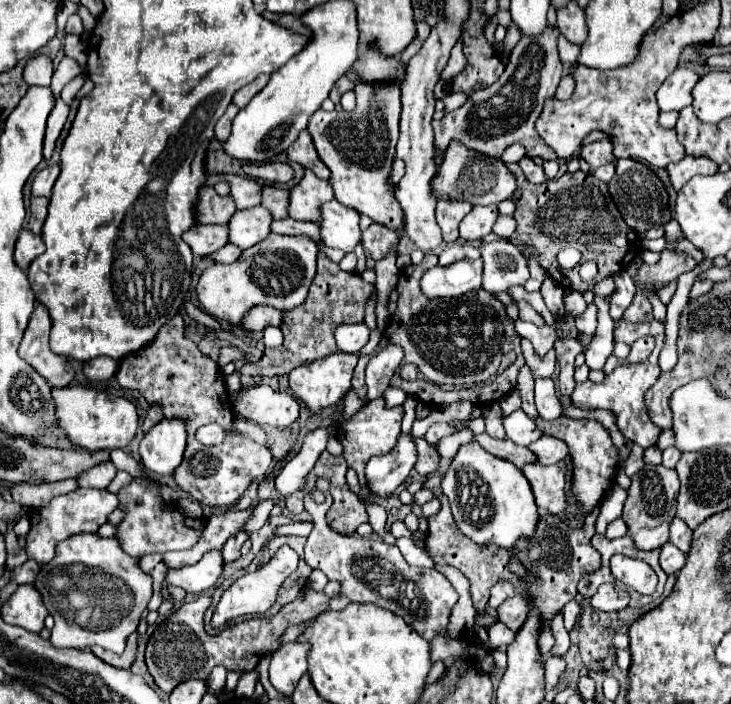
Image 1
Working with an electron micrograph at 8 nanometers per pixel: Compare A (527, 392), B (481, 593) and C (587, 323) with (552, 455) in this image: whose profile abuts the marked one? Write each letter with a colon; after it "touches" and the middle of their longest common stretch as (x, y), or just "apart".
A: apart
B: apart
C: apart

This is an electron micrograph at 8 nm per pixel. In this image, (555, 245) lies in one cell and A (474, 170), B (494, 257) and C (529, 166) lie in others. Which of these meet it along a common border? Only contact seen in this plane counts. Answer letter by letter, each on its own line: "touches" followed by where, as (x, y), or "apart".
A: touches (514, 177)
B: touches (517, 248)
C: touches (527, 179)

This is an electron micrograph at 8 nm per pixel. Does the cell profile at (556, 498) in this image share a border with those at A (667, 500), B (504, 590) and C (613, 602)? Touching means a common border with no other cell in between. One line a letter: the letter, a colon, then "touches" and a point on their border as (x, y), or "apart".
A: apart
B: apart
C: apart

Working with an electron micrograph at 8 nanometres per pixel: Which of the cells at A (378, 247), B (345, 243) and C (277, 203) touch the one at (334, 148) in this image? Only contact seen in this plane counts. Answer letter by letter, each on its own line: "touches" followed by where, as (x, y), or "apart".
A: touches (387, 226)
B: touches (347, 206)
C: apart

